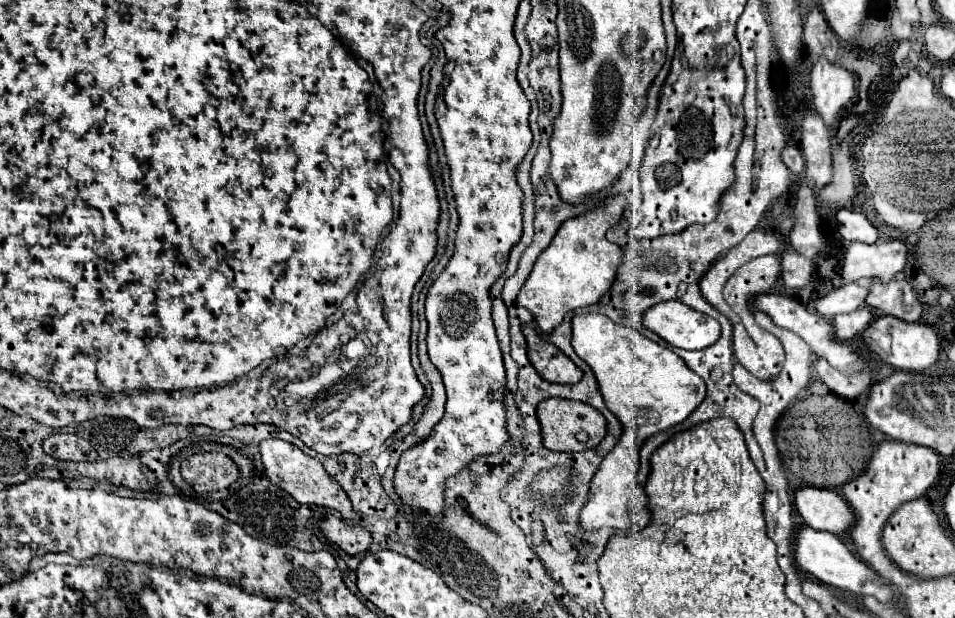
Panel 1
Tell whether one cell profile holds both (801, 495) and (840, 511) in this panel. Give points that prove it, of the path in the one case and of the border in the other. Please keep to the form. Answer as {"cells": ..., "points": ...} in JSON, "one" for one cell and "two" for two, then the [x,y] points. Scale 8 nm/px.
{"cells":"one","points":[[821,507]]}

